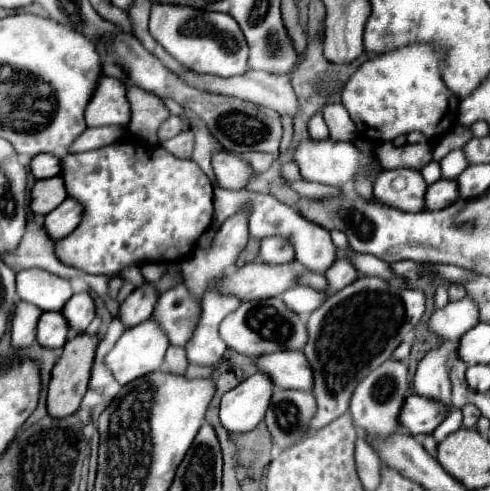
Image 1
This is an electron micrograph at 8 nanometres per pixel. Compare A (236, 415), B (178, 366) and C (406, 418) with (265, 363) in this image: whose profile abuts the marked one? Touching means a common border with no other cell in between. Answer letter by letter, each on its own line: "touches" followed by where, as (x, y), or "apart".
A: touches (267, 376)
B: apart
C: apart

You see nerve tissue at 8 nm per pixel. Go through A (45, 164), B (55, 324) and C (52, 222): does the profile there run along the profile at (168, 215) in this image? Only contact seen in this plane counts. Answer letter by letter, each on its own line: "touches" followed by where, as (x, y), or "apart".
A: touches (61, 165)
B: apart
C: touches (81, 219)

